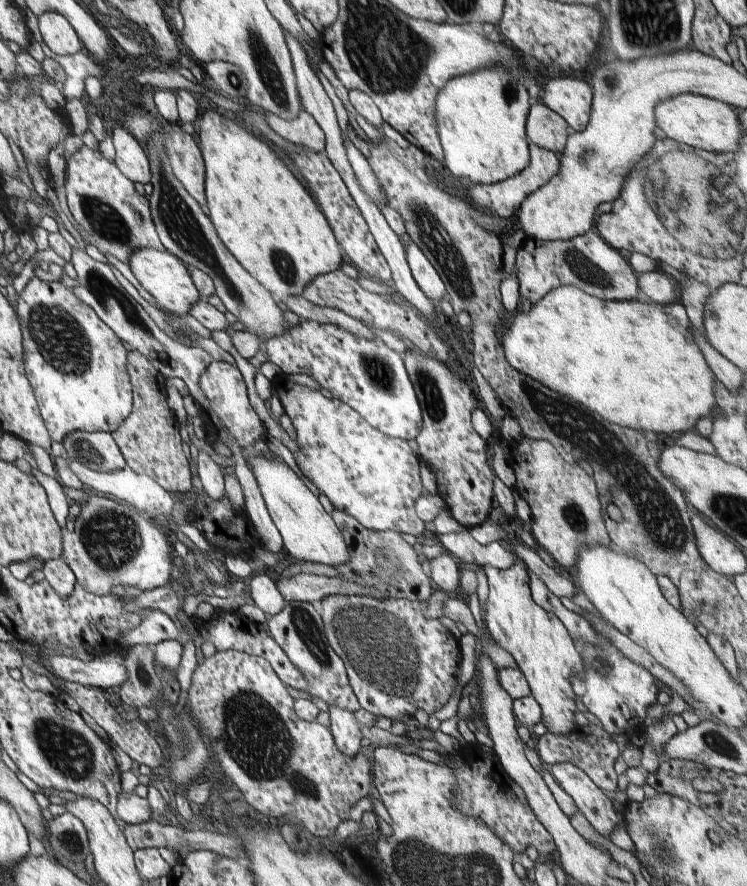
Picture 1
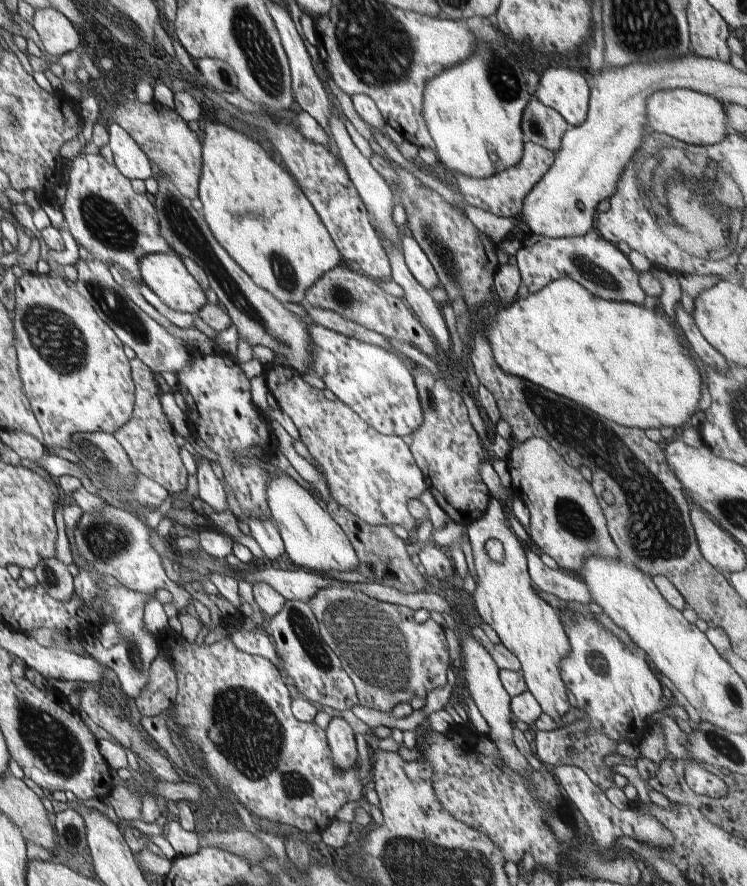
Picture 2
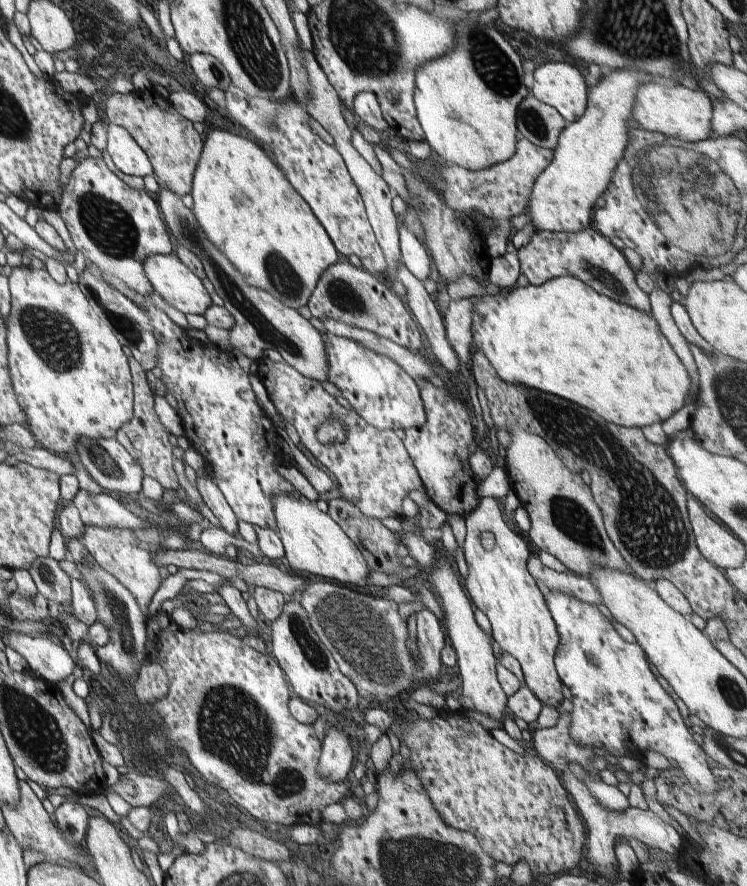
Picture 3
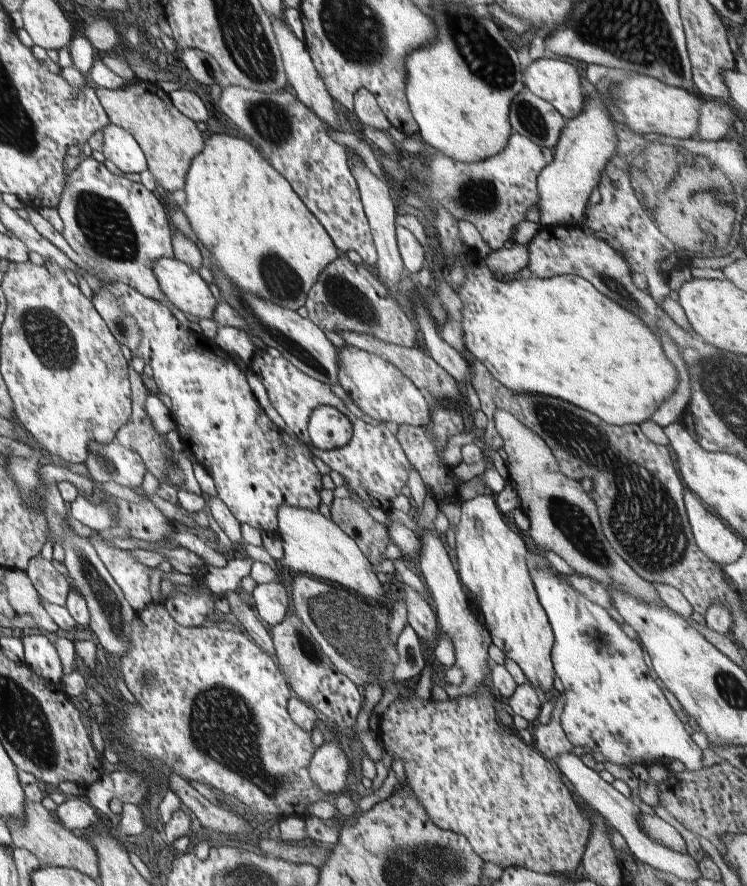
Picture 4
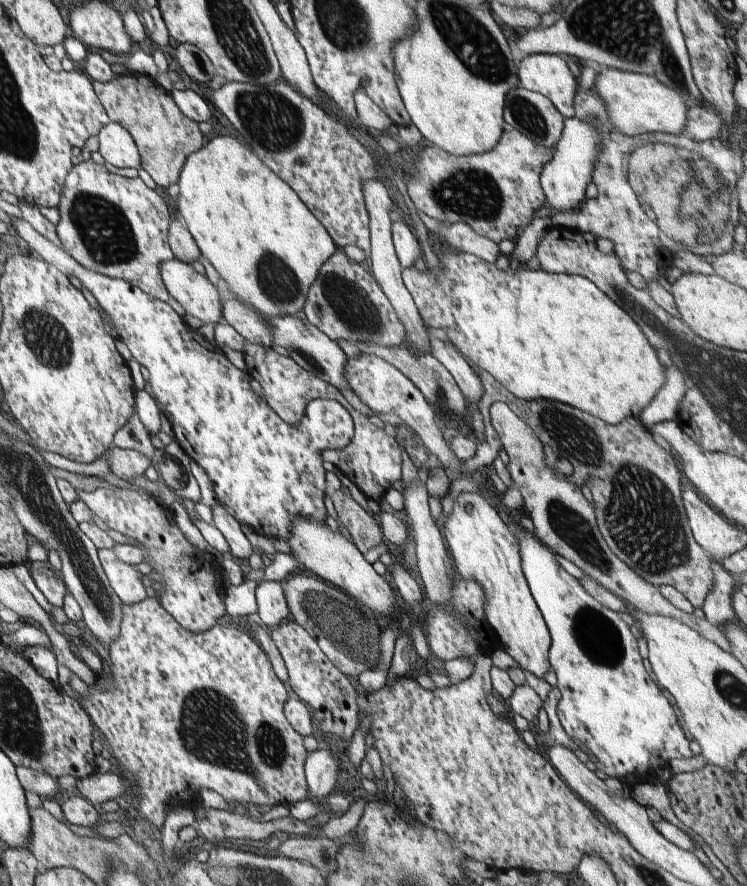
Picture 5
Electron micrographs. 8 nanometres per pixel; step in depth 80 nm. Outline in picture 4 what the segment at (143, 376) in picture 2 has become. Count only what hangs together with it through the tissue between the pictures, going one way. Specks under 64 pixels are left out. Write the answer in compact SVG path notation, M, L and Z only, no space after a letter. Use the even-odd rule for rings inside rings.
M121 344L120 351L122 351L126 361L130 364L129 379L131 382L131 417L130 420L124 424L124 426L121 426L118 429L115 438L118 440L118 442L120 442L120 444L124 445L131 451L137 452L143 458L147 472L154 475L160 482L160 486L158 486L158 490L156 490L155 494L161 497L163 501L167 500L174 505L178 505L177 493L182 488L170 484L170 481L166 476L166 458L168 457L170 451L164 437L155 429L155 426L153 425L153 422L148 416L145 408L148 390L146 389L144 383L142 383L142 374L136 372L134 367L132 367L132 353L130 348L128 348L128 346L122 346Z

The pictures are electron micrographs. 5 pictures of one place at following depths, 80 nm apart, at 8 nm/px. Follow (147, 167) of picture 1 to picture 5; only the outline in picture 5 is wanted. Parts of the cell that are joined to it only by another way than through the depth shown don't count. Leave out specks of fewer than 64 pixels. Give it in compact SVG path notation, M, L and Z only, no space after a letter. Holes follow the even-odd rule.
M106 123L97 134L105 162L118 168L141 168L141 156L132 135L118 123Z

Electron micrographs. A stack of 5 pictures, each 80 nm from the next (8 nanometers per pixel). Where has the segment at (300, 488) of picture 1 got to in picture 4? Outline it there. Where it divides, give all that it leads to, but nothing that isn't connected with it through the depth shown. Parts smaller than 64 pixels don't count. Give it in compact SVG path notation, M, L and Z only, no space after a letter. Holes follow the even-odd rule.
M280 505L277 510L278 535L281 538L284 556L281 566L298 573L312 574L328 582L336 582L354 594L382 604L383 588L374 568L358 545L332 519L319 510L310 510L292 505Z

